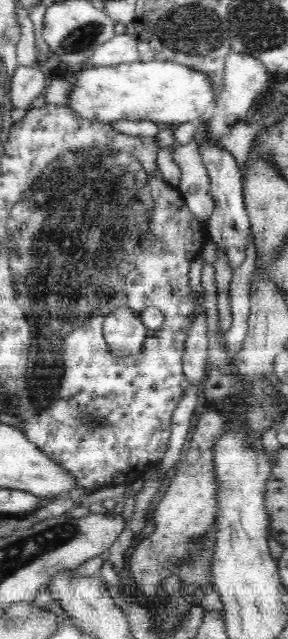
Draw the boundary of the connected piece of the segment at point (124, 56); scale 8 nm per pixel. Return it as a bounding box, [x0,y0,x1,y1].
[81,34,139,68]

